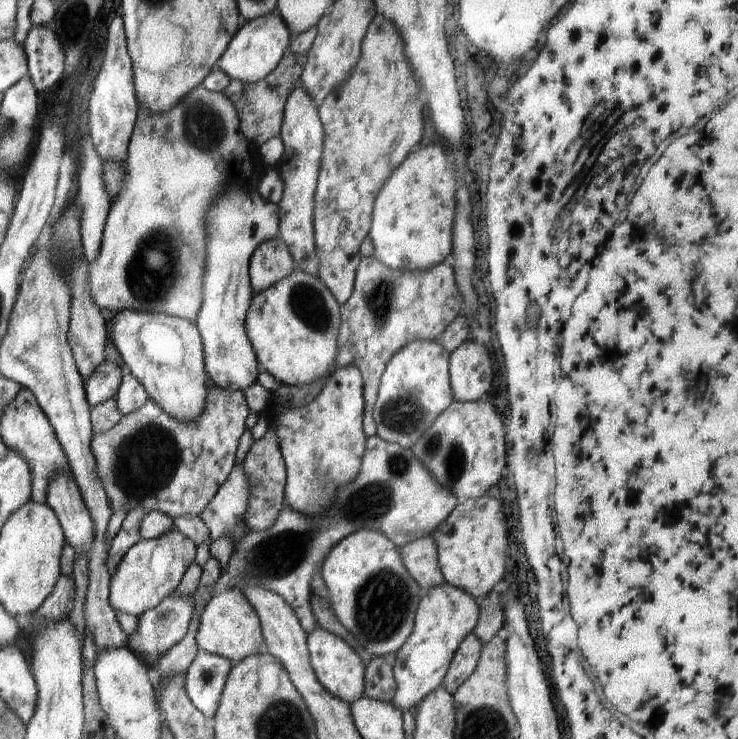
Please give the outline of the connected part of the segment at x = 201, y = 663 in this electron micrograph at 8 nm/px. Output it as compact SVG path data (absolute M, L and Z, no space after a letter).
M201 651L185 672L185 689L192 704L212 719L234 663L226 657Z

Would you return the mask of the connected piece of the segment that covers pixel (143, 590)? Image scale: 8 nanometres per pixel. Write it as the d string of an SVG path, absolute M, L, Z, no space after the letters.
M173 528L155 539L140 539L117 564L109 582L109 601L116 613L143 614L174 594L186 569L195 562L197 548L187 536Z

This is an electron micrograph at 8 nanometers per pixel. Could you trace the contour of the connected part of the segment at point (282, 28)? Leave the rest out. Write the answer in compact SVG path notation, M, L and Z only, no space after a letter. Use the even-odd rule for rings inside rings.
M276 10L264 16L260 15L258 18L249 20L247 24L238 29L238 32L228 43L228 48L217 60L215 67L227 74L231 80L241 80L247 83L258 82L266 78L278 66L292 39L293 34L289 32Z

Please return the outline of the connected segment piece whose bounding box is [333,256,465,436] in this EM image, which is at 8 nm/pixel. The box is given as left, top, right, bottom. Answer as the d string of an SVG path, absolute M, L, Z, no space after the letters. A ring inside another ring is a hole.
M375 256L362 257L357 266L354 292L344 304L339 305L341 323L337 336L337 357L333 373L345 366L354 365L359 368L363 378L364 414L363 431L366 436L377 434L374 422L373 408L377 399L377 392L388 361L403 346L413 340L439 340L444 329L458 315L464 312L465 302L463 294L457 287L453 268L445 261L428 270L397 271L385 267Z

